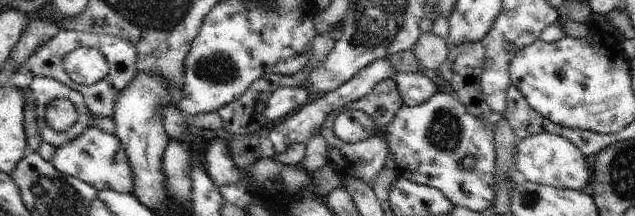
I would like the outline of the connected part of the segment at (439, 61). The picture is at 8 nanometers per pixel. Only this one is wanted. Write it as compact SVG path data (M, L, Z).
M424 32L419 40L411 47L420 67L439 69L446 61L449 47L445 39L436 37L432 32Z

